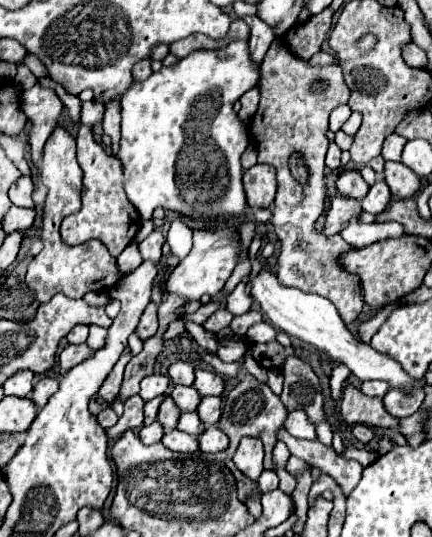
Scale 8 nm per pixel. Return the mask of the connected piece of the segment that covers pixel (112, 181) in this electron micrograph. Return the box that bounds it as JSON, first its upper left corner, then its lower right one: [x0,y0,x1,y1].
[62,125,142,257]

